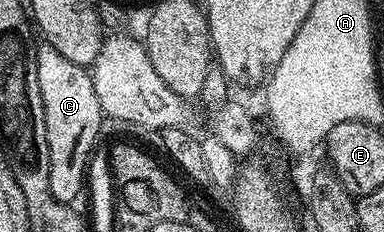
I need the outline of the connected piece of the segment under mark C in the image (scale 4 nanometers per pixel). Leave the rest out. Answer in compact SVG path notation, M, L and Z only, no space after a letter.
M46 43L36 46L36 62L38 63L38 91L42 91L42 111L46 115L46 147L50 147L50 191L54 199L63 205L72 205L75 197L85 192L88 163L92 158L100 140L100 121L105 120L104 112L100 110L98 95L94 91L92 74L78 63L70 63L66 55L54 51Z

